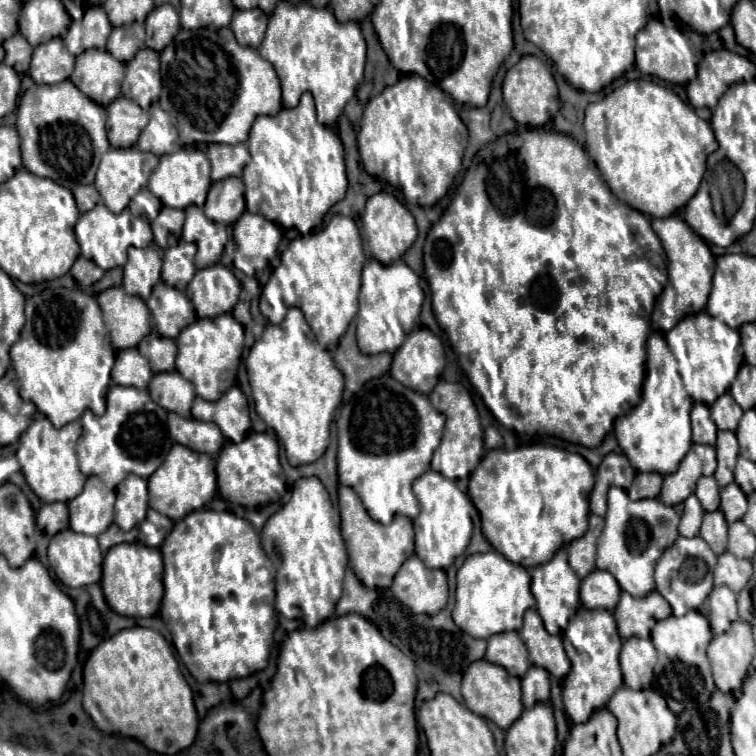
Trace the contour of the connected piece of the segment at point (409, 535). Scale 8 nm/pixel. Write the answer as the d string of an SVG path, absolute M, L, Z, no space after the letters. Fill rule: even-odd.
M339 486L339 512L341 512L341 534L347 546L349 564L357 578L367 588L389 588L397 568L413 554L413 526L407 516L395 516L391 524L381 524L369 518L365 506L353 488Z

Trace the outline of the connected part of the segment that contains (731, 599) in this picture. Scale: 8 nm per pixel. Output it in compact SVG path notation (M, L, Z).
M717 586L707 598L707 608L713 634L721 634L729 630L733 620L737 620L737 594L731 588Z

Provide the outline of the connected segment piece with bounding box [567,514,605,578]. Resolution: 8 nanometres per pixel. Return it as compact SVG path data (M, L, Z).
M589 516L589 530L585 536L573 540L567 546L569 564L575 570L579 578L585 578L589 572L595 570L595 558L597 558L597 538L603 530L605 522L601 516Z

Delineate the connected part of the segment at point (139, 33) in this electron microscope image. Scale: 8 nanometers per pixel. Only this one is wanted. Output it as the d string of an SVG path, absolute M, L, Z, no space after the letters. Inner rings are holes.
M129 24L113 28L107 40L107 52L117 58L119 62L129 62L137 50L145 46L145 26L143 24Z

